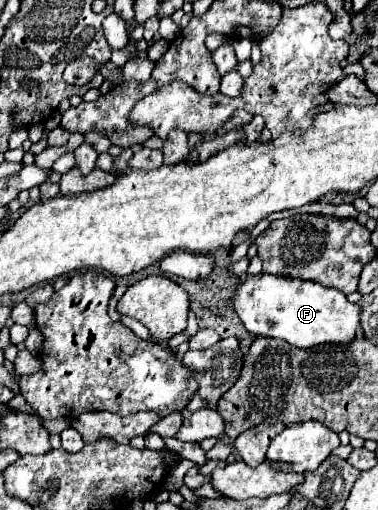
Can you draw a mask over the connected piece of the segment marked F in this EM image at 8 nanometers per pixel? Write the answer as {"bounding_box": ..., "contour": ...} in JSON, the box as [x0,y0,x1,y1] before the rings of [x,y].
{"bounding_box":[230,274,360,348],"contour":[[[248,274],[244,282],[236,286],[230,306],[250,334],[280,338],[296,348],[312,348],[326,342],[352,342],[360,336],[360,308],[348,302],[340,290],[326,288],[312,280]]]}

